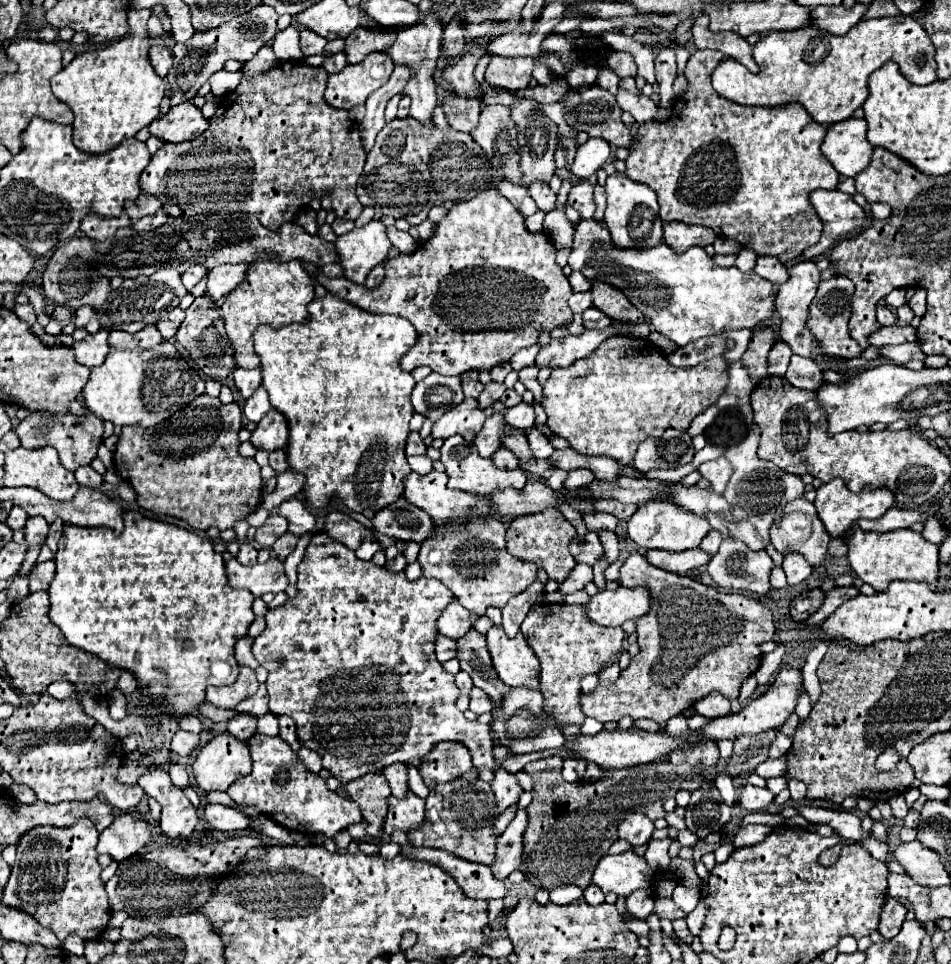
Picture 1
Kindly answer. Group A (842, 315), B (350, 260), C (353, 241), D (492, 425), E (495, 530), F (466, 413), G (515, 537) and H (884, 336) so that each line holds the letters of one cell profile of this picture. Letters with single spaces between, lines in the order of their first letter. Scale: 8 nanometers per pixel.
A
B C
D
E
F
G
H

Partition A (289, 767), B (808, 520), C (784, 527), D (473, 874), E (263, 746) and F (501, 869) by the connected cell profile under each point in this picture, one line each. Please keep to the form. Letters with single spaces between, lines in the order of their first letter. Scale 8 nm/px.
A E
B C
D
F

